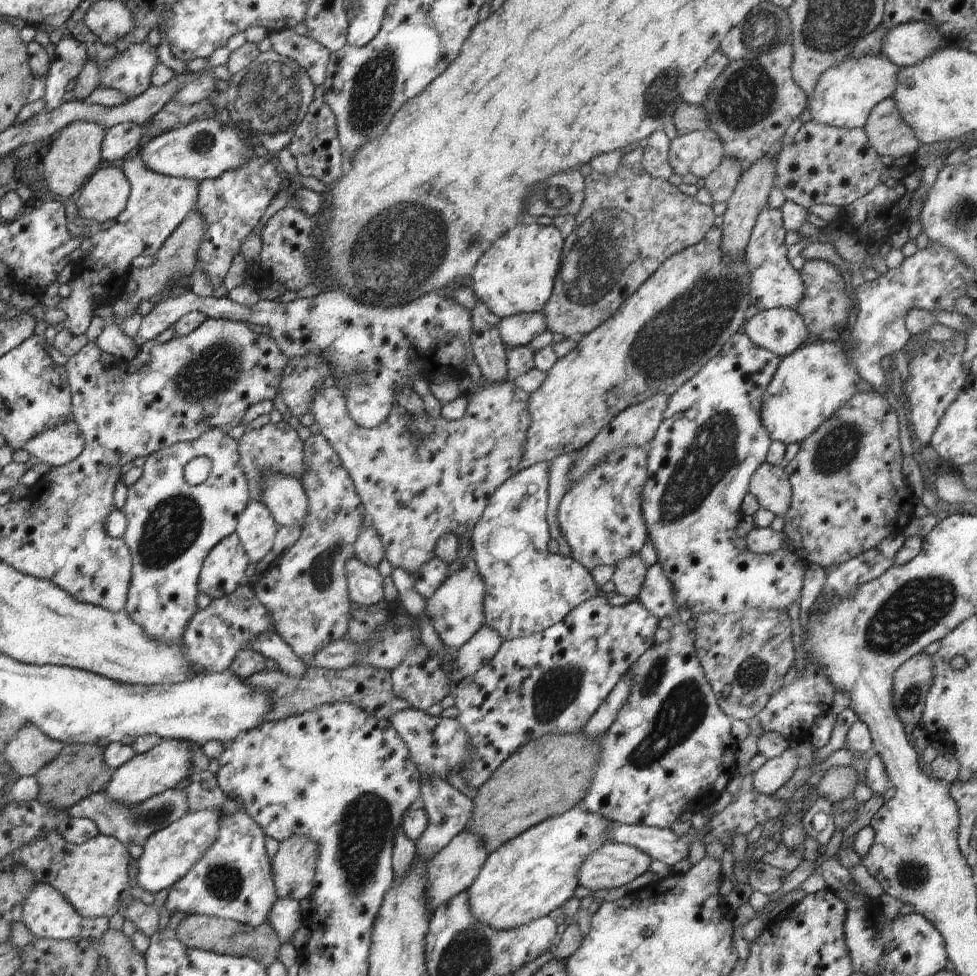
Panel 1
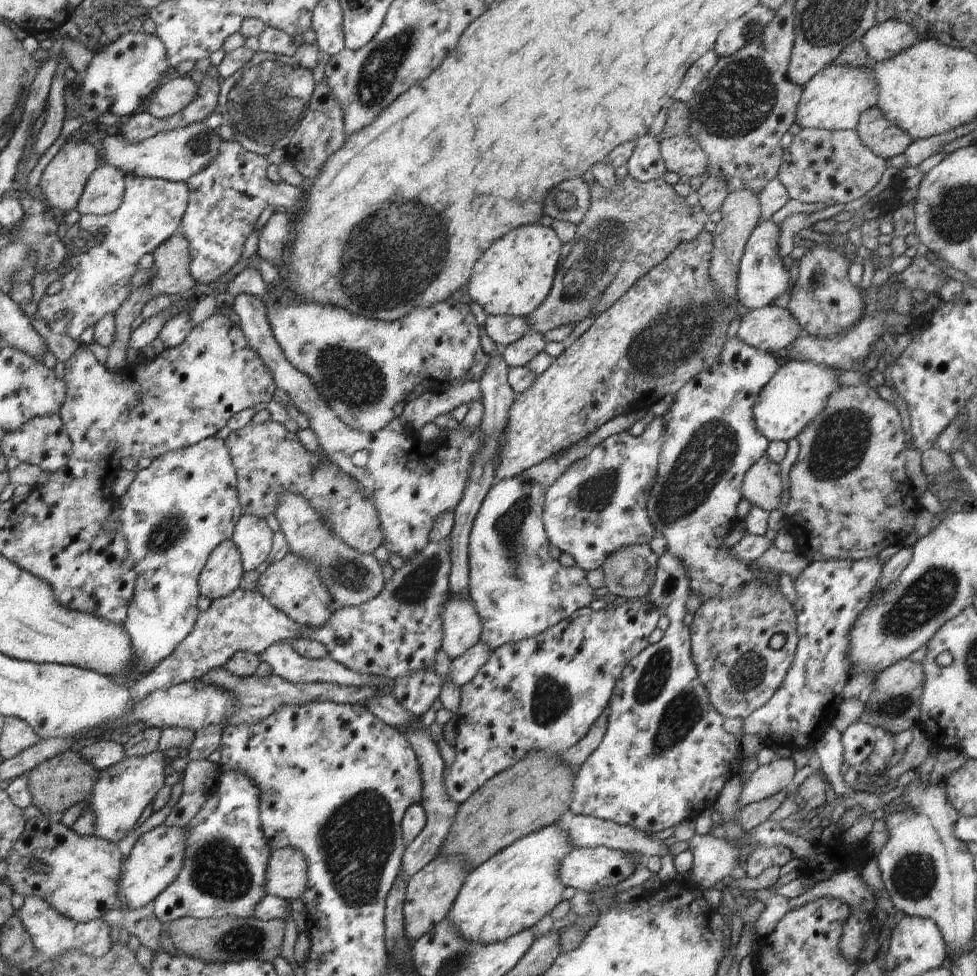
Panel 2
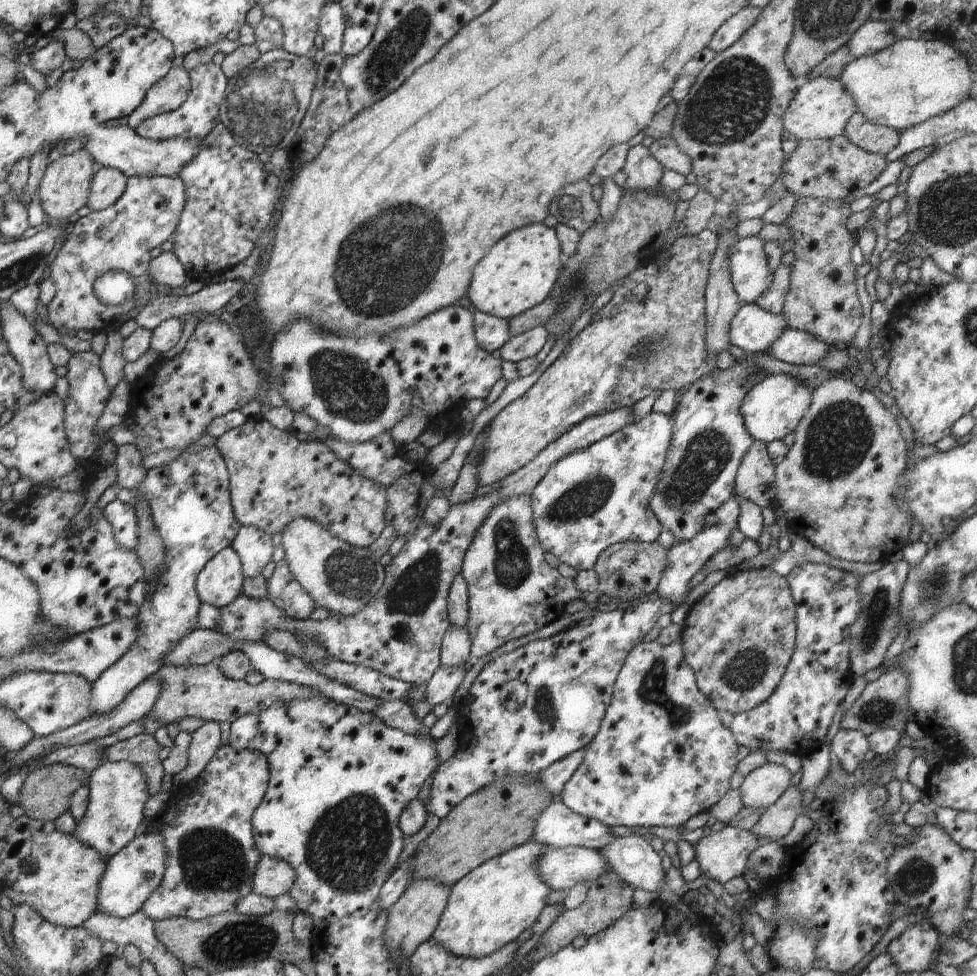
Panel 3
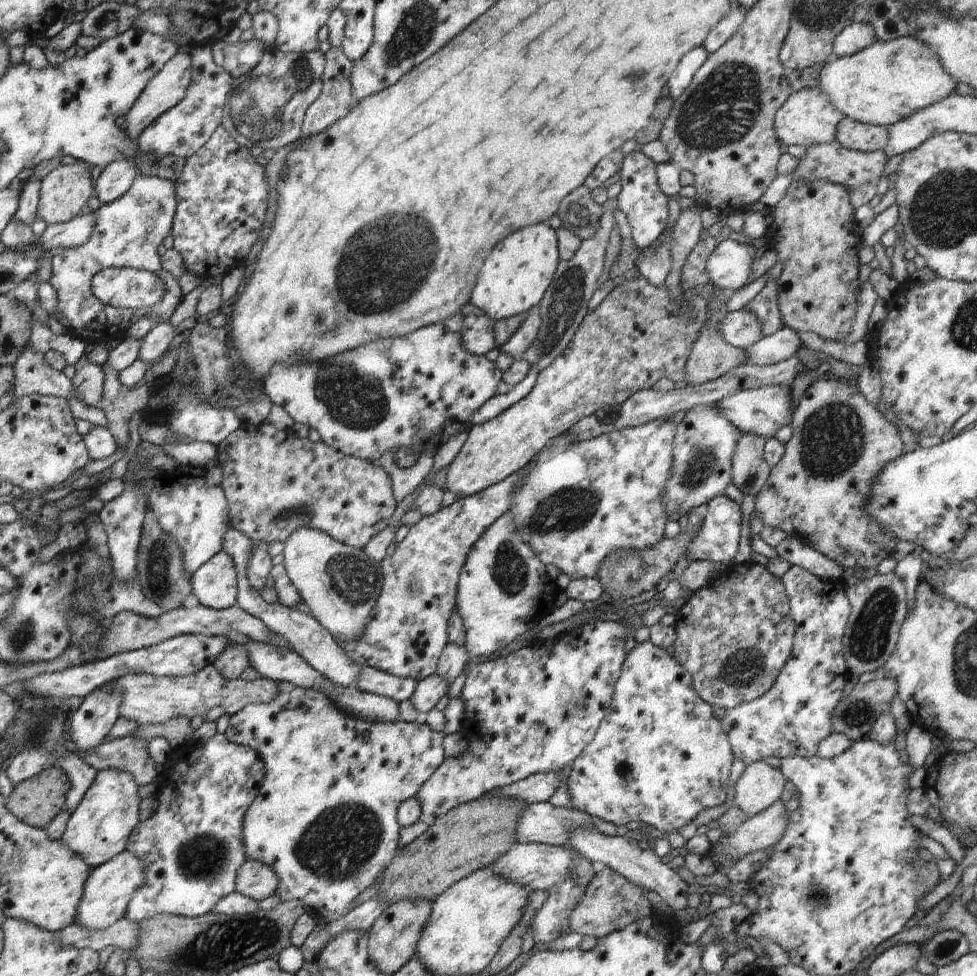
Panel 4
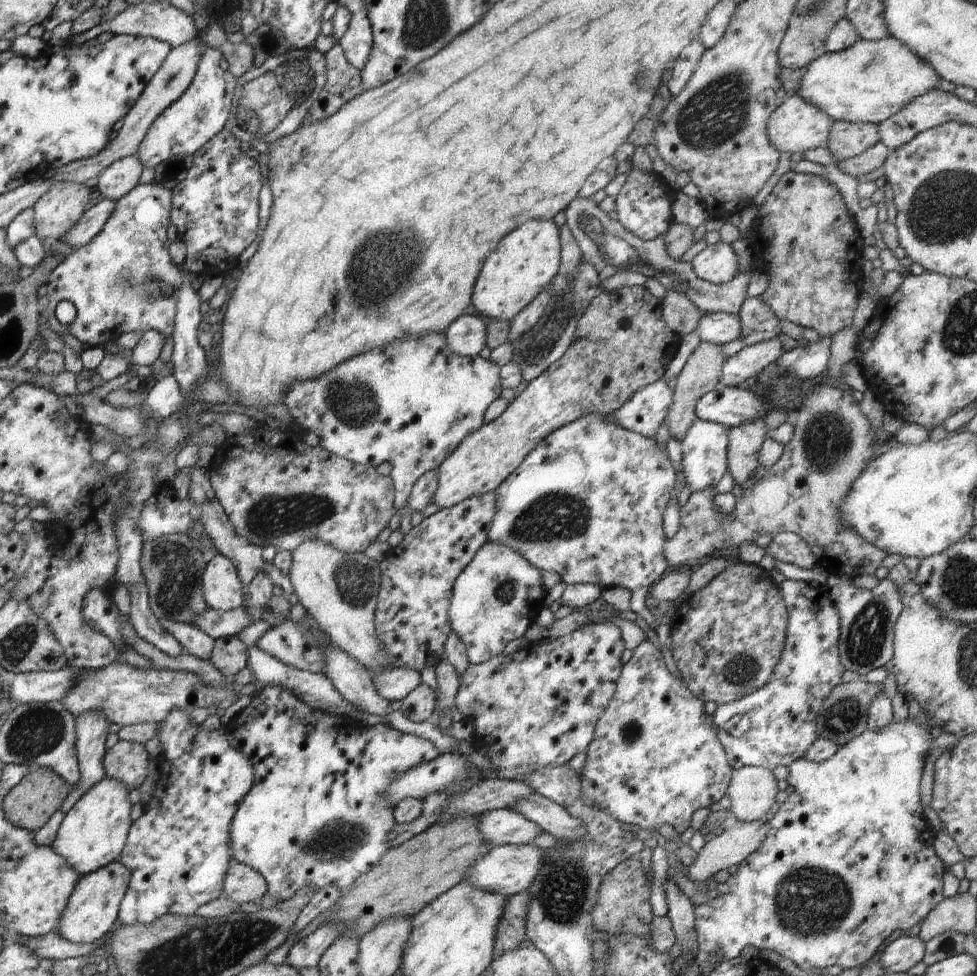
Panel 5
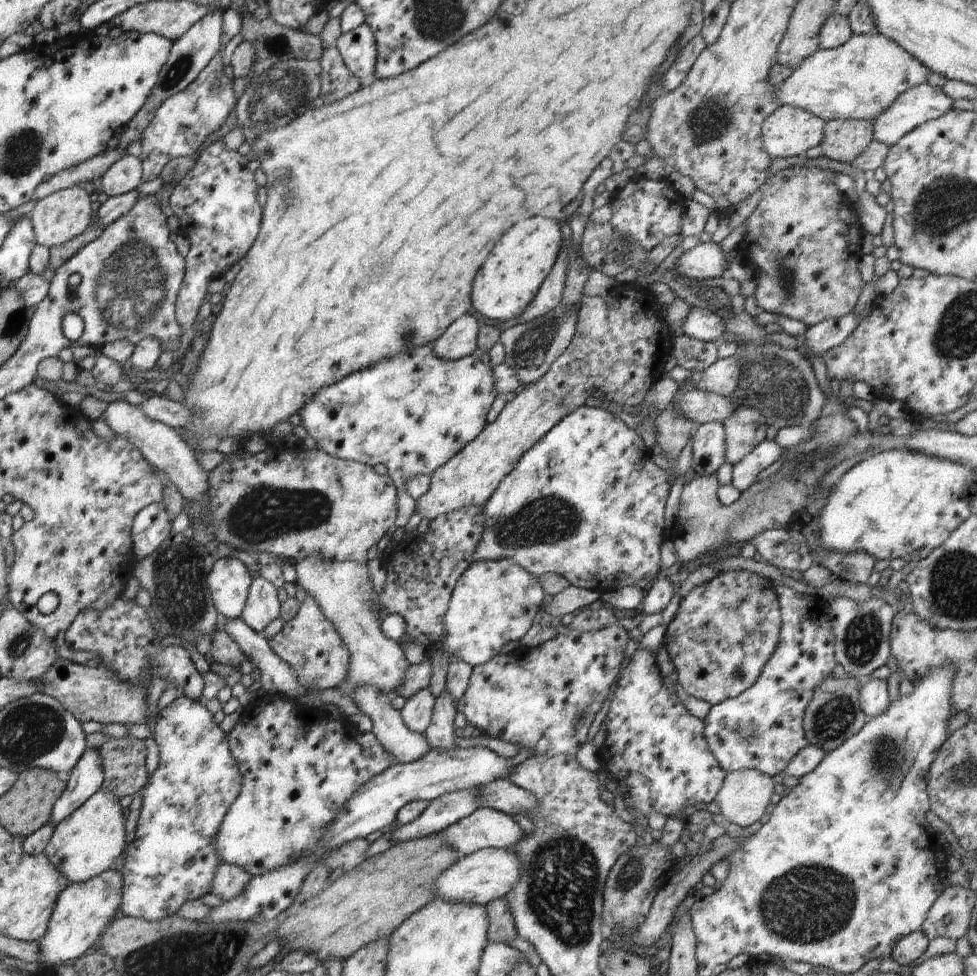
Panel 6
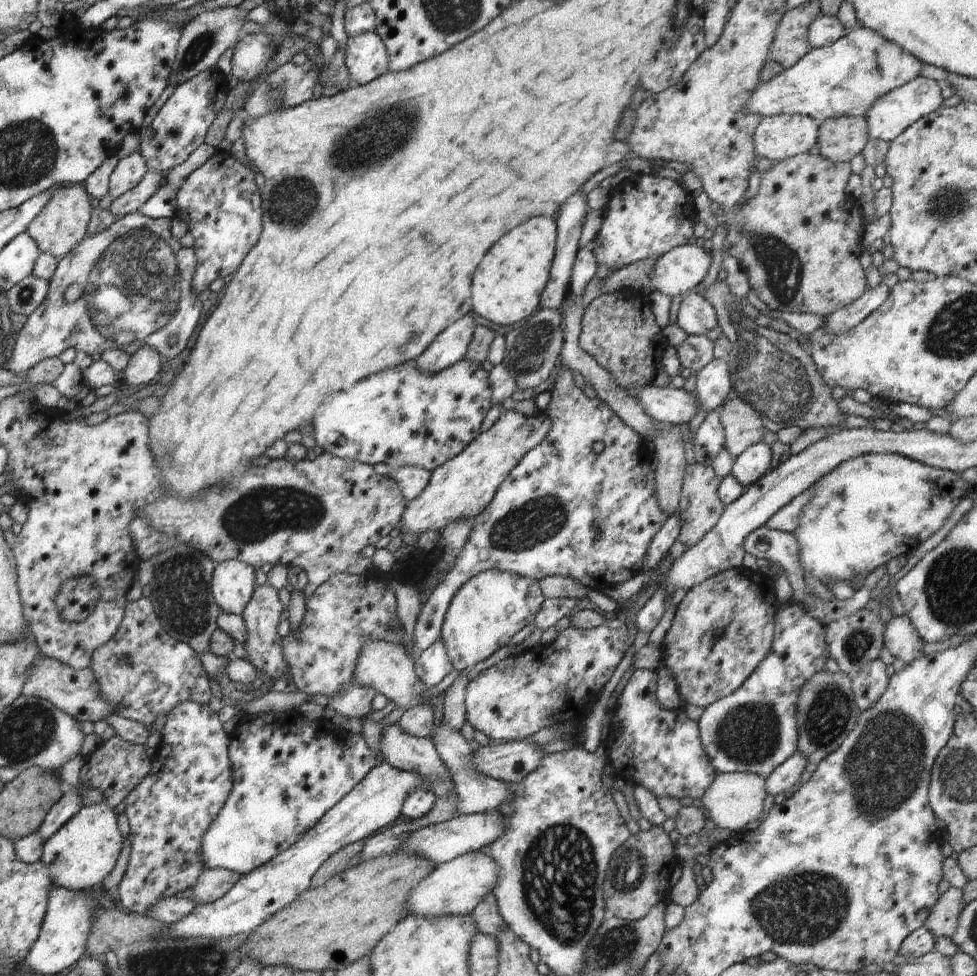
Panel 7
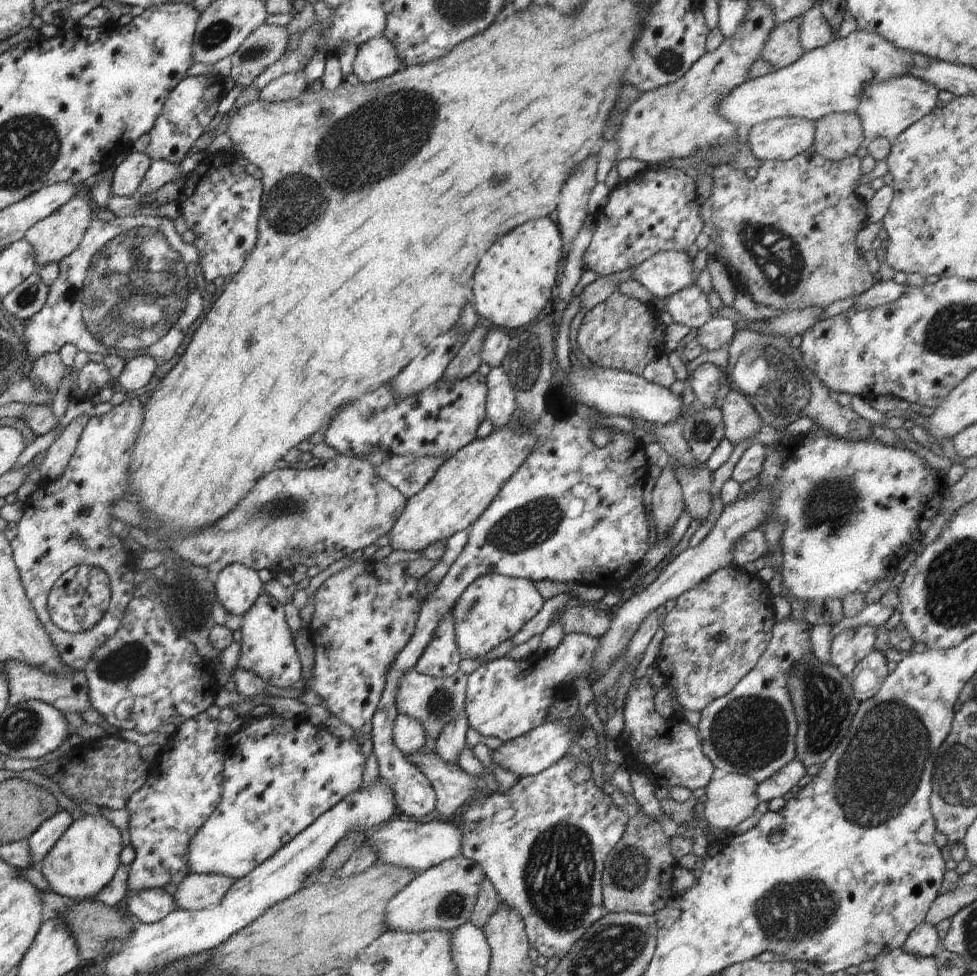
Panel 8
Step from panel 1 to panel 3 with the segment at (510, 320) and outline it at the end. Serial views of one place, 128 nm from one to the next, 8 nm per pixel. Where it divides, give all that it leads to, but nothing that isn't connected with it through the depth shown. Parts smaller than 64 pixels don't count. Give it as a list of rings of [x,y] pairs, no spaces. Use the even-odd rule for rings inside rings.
[[[477,311],[474,316],[474,336],[478,347],[486,352],[501,349],[510,338],[510,326],[506,319]]]

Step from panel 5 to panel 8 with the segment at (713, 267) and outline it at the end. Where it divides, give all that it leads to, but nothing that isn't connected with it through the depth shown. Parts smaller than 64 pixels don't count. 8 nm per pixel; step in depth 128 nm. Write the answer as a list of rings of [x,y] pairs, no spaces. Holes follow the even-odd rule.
[[[661,251],[631,270],[634,281],[642,284],[654,297],[665,299],[692,285],[692,253]]]

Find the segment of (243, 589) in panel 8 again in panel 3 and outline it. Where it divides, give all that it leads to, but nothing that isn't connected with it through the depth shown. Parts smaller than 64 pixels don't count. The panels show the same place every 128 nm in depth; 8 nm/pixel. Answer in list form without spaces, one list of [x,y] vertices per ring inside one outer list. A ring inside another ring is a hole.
[[[232,546],[216,553],[198,573],[195,588],[201,603],[220,609],[232,604],[242,591],[241,560]]]

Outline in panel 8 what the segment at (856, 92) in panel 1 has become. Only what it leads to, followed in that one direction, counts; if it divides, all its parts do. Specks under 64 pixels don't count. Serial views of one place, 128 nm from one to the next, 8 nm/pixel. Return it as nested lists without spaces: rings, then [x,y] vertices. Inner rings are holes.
[[[799,117],[778,118],[756,124],[745,139],[756,159],[788,161],[813,145],[813,122]]]

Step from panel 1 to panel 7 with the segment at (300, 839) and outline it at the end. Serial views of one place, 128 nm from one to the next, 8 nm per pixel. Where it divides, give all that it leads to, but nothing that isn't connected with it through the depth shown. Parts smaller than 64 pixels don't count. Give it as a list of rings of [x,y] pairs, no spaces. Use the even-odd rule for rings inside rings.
[[[226,868],[206,869],[192,888],[192,896],[196,898],[192,902],[200,905],[216,902],[232,890],[237,880],[240,880],[238,872]]]

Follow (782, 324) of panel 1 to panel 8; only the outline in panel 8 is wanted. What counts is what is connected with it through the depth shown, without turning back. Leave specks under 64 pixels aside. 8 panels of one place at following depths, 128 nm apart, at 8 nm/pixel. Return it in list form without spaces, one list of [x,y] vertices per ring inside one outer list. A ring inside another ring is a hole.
[[[694,283],[666,298],[665,305],[674,323],[683,324],[695,330],[715,315],[707,296]]]

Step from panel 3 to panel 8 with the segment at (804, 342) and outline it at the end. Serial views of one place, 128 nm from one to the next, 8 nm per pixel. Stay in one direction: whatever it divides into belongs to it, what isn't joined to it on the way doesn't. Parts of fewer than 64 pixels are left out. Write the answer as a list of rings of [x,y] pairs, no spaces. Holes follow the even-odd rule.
[[[712,363],[700,364],[689,374],[690,387],[704,407],[715,405],[715,394],[720,384],[725,382],[726,375],[722,368]]]

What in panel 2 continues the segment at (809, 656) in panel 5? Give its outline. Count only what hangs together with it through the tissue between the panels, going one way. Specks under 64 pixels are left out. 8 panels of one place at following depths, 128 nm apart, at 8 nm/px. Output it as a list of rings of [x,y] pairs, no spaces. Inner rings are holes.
[[[880,556],[860,560],[827,560],[811,562],[794,580],[796,601],[793,609],[797,616],[798,644],[794,660],[782,681],[780,688],[768,702],[742,719],[742,735],[758,736],[766,746],[786,745],[795,750],[808,750],[822,738],[826,729],[833,724],[836,713],[843,702],[842,690],[849,680],[848,634],[856,622],[856,616],[868,606],[876,582],[880,580],[884,565]]]

